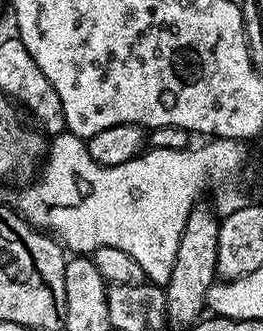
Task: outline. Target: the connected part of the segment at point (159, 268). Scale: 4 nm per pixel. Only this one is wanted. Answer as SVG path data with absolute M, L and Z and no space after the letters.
M68 130L52 137L51 151L43 161L39 175L17 196L16 211L27 223L38 230L52 234L70 253L91 254L103 246L115 246L143 266L146 281L163 286L171 278L171 266L175 266L175 254L179 251L179 238L187 216L202 199L200 194L213 179L213 192L217 195L215 211L224 218L235 214L247 202L241 189L241 166L245 162L246 145L239 140L206 139L198 148L157 149L150 147L131 162L119 166L99 166L91 158L89 145L80 136Z

